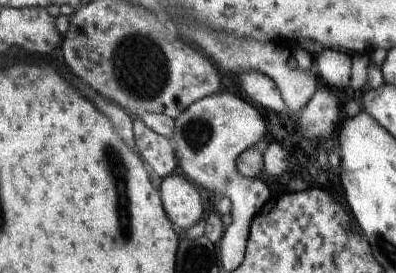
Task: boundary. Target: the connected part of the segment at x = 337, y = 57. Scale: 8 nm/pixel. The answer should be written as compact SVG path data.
M323 50L315 57L320 83L332 90L346 89L351 82L352 56L335 50Z

